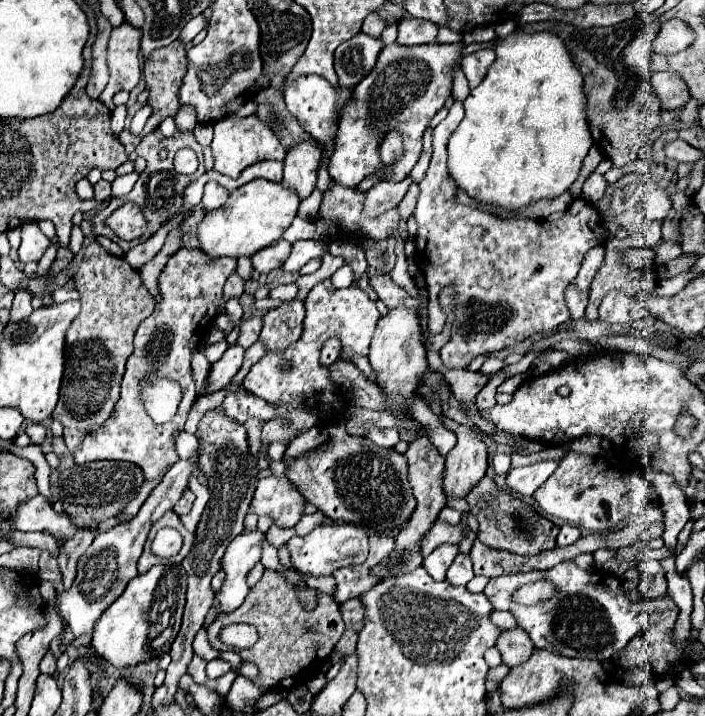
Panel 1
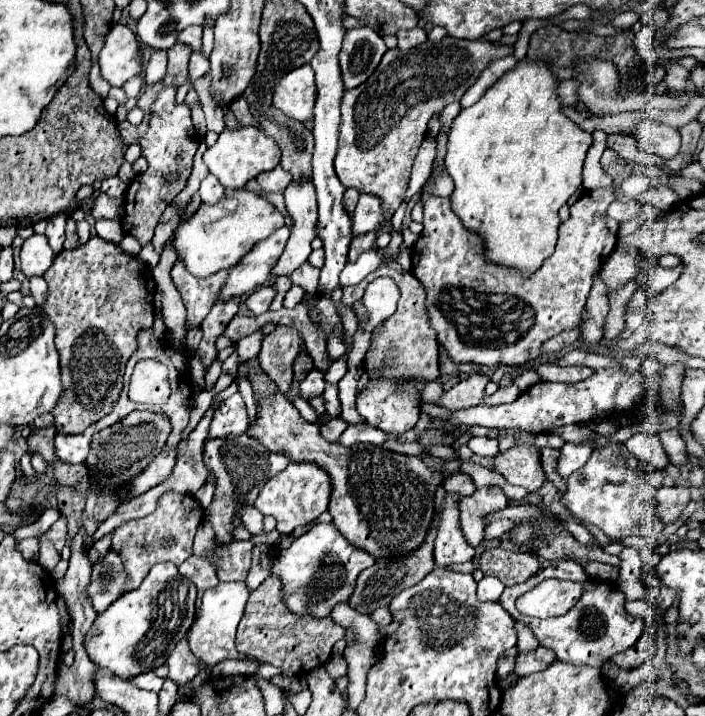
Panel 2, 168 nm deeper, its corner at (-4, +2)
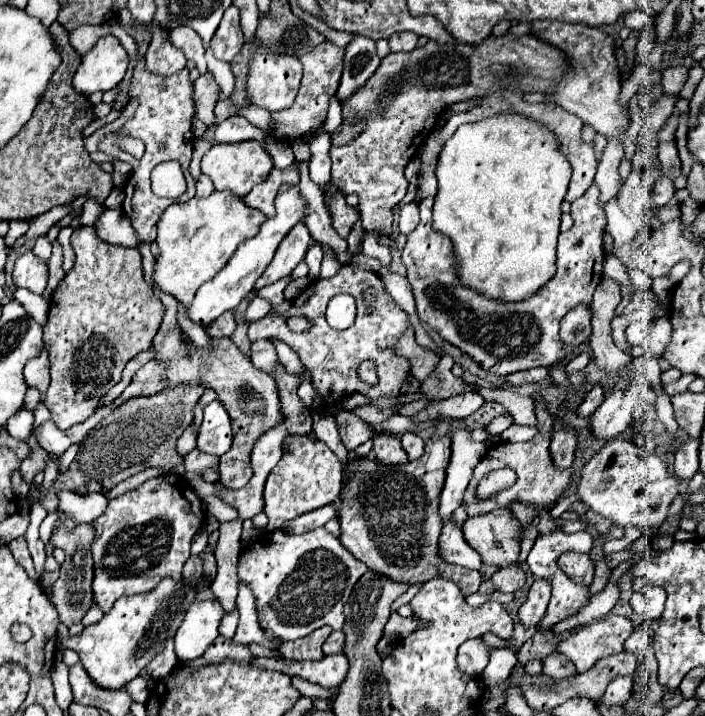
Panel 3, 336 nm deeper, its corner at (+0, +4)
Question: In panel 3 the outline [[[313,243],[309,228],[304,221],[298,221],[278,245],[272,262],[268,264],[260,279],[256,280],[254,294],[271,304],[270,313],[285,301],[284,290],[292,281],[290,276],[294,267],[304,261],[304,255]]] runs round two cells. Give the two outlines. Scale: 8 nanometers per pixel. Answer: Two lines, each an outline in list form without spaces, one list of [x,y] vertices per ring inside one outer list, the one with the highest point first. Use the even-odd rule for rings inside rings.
[[[298,221],[278,245],[272,262],[268,264],[260,279],[256,280],[254,293],[264,286],[274,284],[291,274],[294,267],[304,261],[304,255],[313,243],[309,228],[304,221]]]
[[[290,275],[284,276],[284,278],[281,278],[274,284],[264,286],[254,294],[260,296],[260,298],[264,298],[266,301],[269,301],[268,303],[271,304],[270,313],[275,313],[274,309],[276,306],[286,300],[283,292],[290,281],[292,281],[292,277]]]

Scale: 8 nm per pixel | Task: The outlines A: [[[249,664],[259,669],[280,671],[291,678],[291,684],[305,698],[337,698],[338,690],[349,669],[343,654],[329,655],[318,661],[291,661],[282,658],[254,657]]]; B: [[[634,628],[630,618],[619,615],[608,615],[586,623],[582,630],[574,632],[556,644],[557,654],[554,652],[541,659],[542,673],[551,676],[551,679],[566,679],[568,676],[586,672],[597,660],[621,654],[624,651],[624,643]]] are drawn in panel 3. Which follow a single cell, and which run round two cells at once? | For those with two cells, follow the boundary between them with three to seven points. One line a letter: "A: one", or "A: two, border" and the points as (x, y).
A: two, border (290, 677), (298, 675), (319, 684), (331, 693), (337, 692)
B: two, border (558, 653), (563, 653), (573, 664), (577, 672)

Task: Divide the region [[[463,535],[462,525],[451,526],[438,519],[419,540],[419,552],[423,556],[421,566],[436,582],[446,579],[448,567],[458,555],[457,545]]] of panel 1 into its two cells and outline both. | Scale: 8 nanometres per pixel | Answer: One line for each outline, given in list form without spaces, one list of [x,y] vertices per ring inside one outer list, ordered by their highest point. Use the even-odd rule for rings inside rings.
[[[438,519],[430,527],[430,530],[424,534],[424,537],[419,540],[420,555],[426,558],[440,544],[448,543],[458,545],[463,535],[464,529],[462,525],[451,526]]]
[[[440,544],[430,555],[423,558],[421,566],[426,569],[426,573],[430,574],[433,580],[443,582],[446,579],[448,567],[458,555],[458,548],[459,546],[454,544]]]

